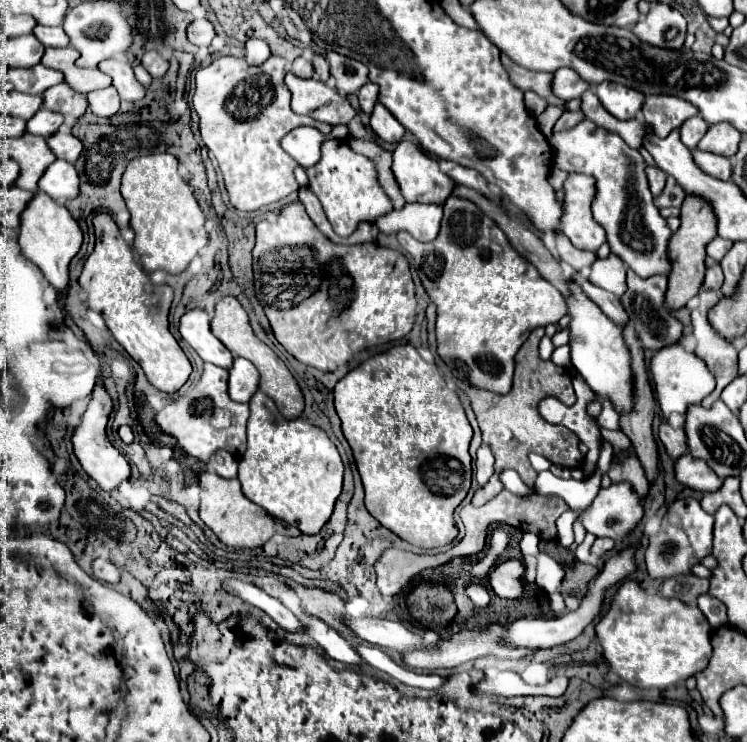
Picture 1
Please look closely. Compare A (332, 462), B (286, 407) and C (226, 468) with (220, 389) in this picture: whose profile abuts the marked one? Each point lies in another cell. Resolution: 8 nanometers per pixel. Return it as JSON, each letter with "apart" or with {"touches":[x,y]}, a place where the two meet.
{"A":{"touches":[246,431]},"B":"apart","C":{"touches":[225,450]}}

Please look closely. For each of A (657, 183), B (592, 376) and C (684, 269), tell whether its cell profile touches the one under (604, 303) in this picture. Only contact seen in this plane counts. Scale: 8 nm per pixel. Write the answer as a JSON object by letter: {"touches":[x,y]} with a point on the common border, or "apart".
{"A":"apart","B":{"touches":[594,302]},"C":"apart"}

